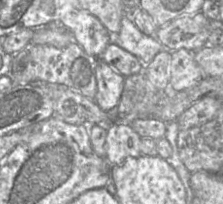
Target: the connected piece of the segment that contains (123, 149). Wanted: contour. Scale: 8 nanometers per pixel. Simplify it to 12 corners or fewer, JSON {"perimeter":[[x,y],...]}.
{"perimeter":[[129,122],[107,126],[111,166],[138,157],[141,136]]}

